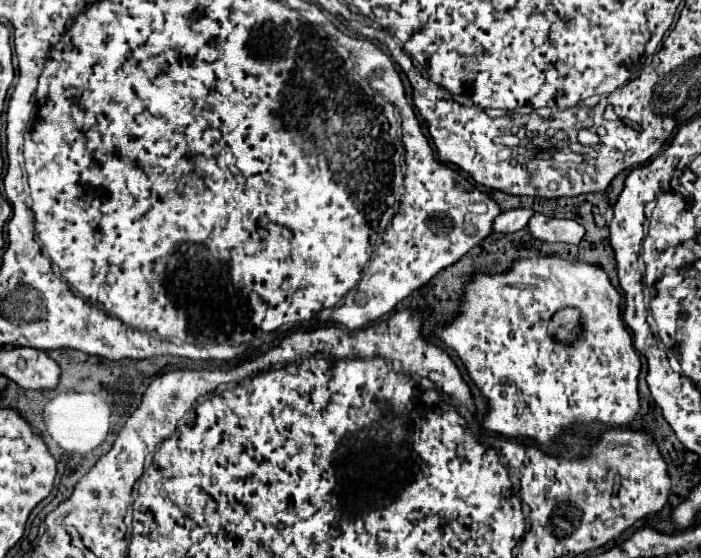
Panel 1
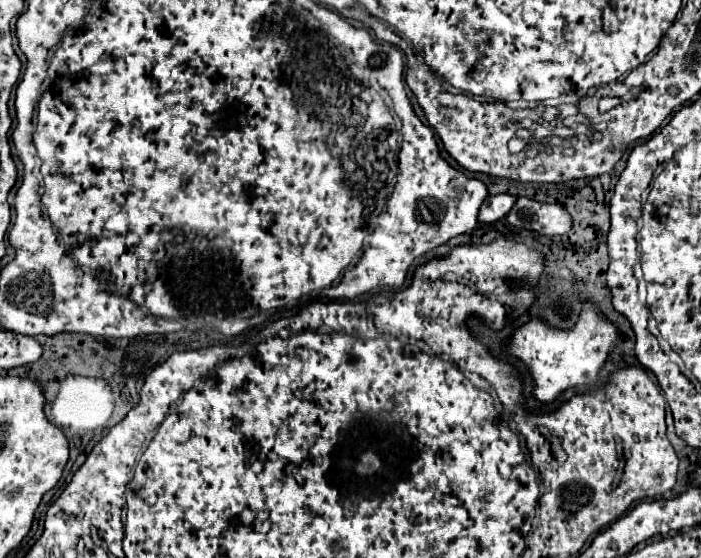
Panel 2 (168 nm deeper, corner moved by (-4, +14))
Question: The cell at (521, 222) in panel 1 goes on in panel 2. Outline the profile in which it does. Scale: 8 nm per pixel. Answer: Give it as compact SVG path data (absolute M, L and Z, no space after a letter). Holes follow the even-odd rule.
M487 195L479 209L479 223L495 223L507 215L507 211L515 205L517 197L513 195Z

